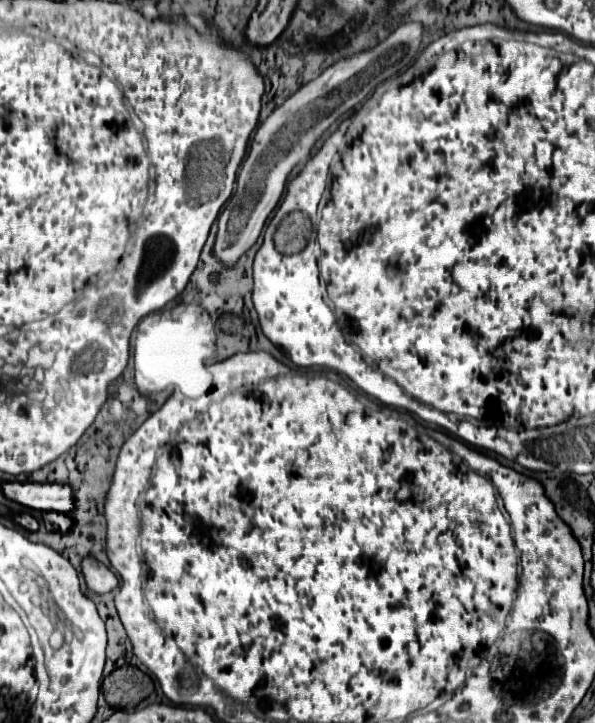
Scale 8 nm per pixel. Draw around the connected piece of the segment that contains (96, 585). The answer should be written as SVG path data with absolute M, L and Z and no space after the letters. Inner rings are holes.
M83 558L83 576L85 576L89 590L97 594L113 592L119 586L117 576L107 566L97 562L95 558Z

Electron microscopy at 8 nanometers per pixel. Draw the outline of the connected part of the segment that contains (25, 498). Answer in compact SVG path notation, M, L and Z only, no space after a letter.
M3 482L3 494L13 502L41 512L71 514L75 510L75 494L65 484Z

